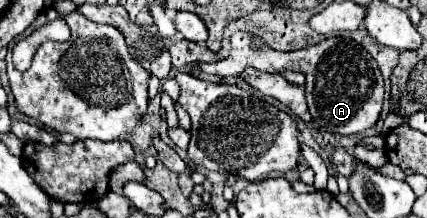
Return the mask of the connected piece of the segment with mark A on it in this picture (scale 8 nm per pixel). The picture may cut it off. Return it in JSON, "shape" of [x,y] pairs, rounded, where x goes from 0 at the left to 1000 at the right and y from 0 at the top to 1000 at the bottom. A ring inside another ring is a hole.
{"shape":[[[553,147],[543,156],[539,257],[506,294],[468,294],[473,330],[511,349],[557,349],[562,321],[590,303],[609,330],[698,321],[717,349],[717,459],[731,550],[778,615],[820,624],[871,587],[890,532],[899,468],[899,376],[876,266],[820,174],[763,174],[726,220],[693,239],[651,239],[632,220],[604,156]]]}

